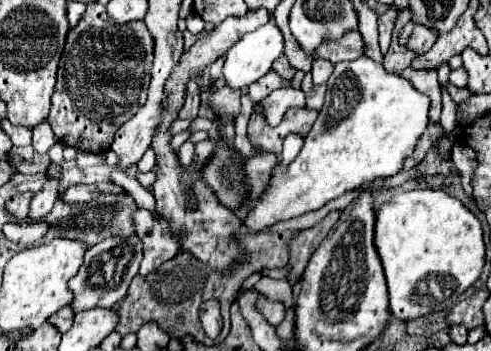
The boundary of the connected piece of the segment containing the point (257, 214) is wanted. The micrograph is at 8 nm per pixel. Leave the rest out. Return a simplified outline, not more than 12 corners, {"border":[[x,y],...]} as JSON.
{"border":[[336,63],[302,151],[242,221],[262,233],[396,175],[430,99]]}

